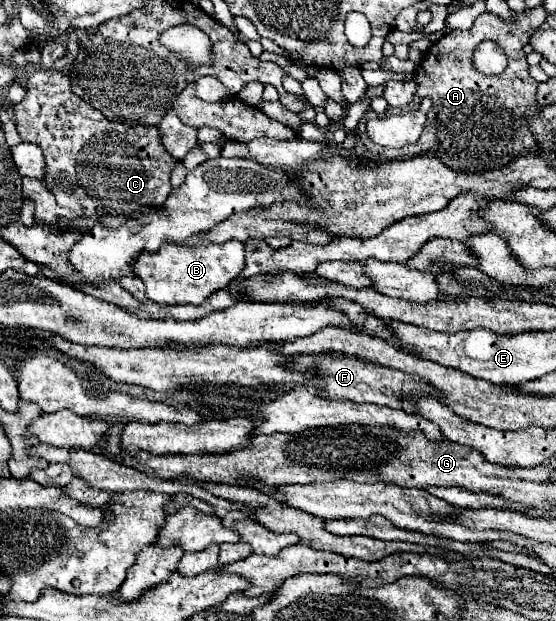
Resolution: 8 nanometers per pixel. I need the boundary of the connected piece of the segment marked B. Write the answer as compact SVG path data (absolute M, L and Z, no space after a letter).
M230 239L222 245L176 245L166 243L160 251L142 251L136 261L130 265L140 279L146 283L146 297L156 303L166 305L200 305L208 299L214 291L224 289L232 279L240 277L244 269L244 243L238 239Z

